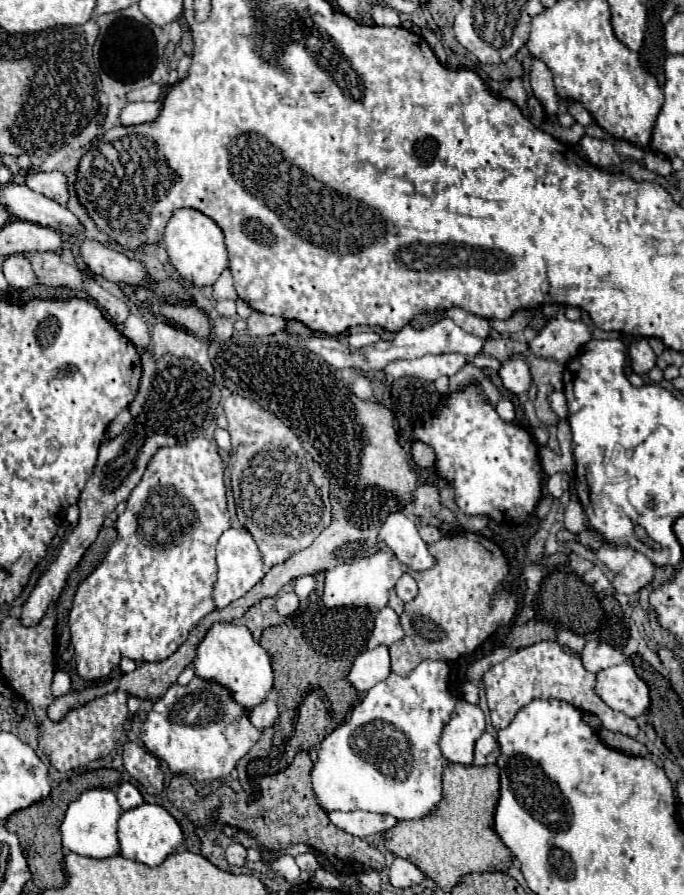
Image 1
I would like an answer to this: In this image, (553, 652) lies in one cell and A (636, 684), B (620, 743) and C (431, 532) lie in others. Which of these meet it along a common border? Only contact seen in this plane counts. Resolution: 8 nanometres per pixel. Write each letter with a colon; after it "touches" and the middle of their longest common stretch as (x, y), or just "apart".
A: touches (606, 704)
B: touches (618, 732)
C: apart

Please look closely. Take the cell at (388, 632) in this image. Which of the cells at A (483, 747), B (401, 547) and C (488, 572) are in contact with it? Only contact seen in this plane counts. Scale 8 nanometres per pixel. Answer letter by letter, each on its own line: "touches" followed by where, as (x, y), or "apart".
A: apart
B: apart
C: touches (402, 629)

